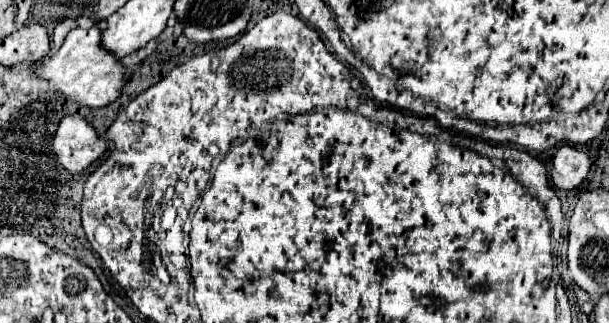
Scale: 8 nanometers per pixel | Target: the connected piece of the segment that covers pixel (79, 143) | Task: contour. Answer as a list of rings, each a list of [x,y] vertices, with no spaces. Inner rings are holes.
[[[69,114],[59,122],[53,148],[61,166],[79,174],[99,160],[101,154],[109,150],[109,144],[97,136],[97,130],[85,118]]]

